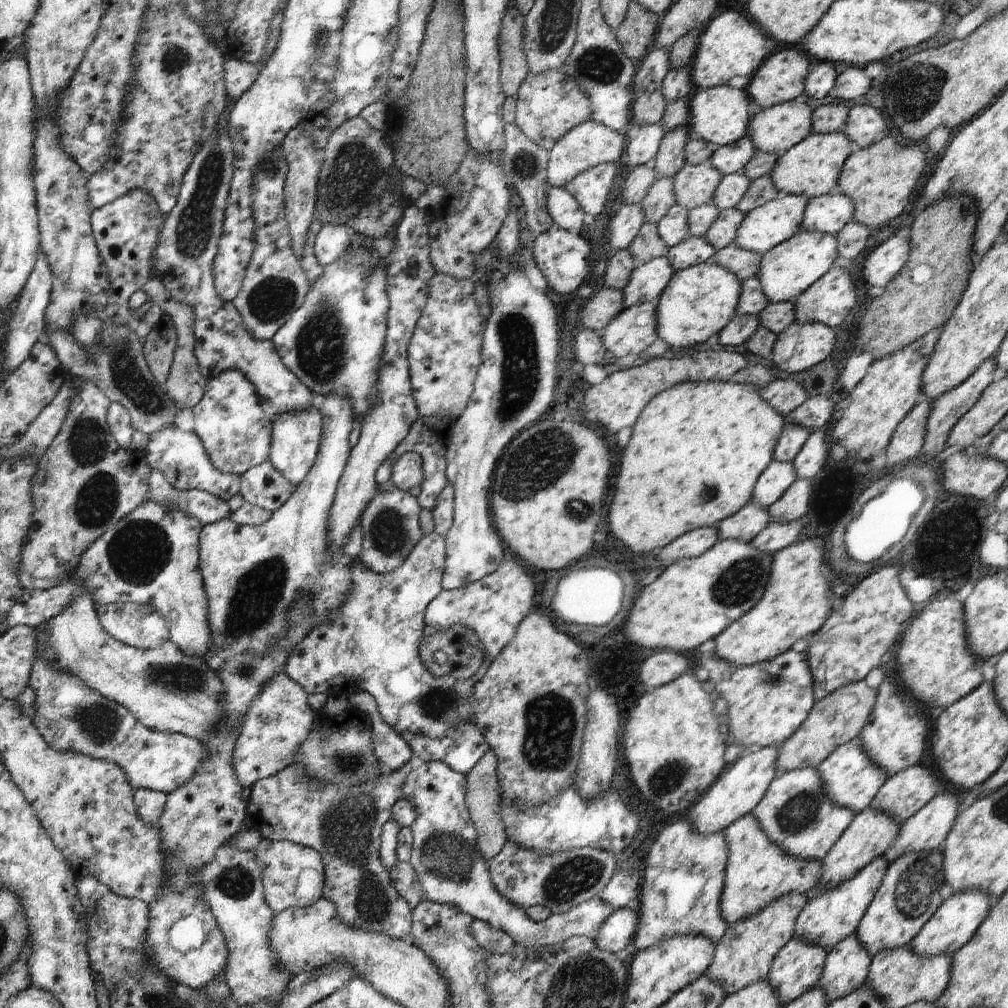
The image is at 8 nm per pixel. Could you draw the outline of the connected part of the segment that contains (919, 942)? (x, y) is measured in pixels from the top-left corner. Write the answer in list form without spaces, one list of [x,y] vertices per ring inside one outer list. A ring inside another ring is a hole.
[[[976,889],[954,893],[936,909],[933,917],[926,922],[923,929],[911,940],[909,947],[921,957],[952,955],[962,948],[974,936],[978,927],[994,904],[993,898]]]

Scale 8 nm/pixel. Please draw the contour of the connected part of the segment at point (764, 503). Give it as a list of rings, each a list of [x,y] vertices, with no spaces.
[[[772,461],[759,476],[750,502],[767,509],[786,492],[796,479],[796,471],[791,462]]]

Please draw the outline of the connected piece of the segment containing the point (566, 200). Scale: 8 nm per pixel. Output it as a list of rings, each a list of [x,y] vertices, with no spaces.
[[[550,186],[547,190],[546,208],[555,226],[579,233],[584,224],[585,210],[565,187]]]

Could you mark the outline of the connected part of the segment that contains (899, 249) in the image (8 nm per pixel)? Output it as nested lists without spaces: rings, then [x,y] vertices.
[[[894,235],[874,248],[864,260],[864,280],[870,286],[884,288],[908,262],[909,239]]]

